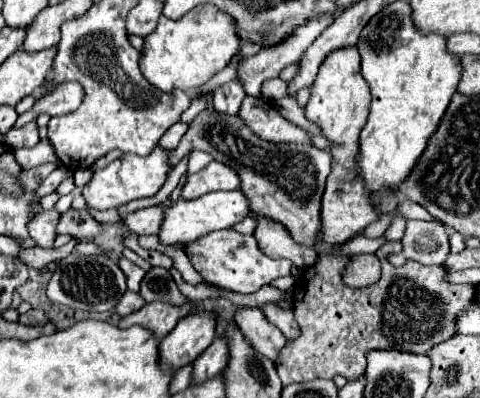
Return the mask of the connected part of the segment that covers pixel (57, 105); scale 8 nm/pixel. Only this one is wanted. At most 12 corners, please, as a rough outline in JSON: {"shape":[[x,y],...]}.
{"shape":[[65,82],[19,115],[23,126],[41,114],[73,112],[83,100],[81,84]]}

